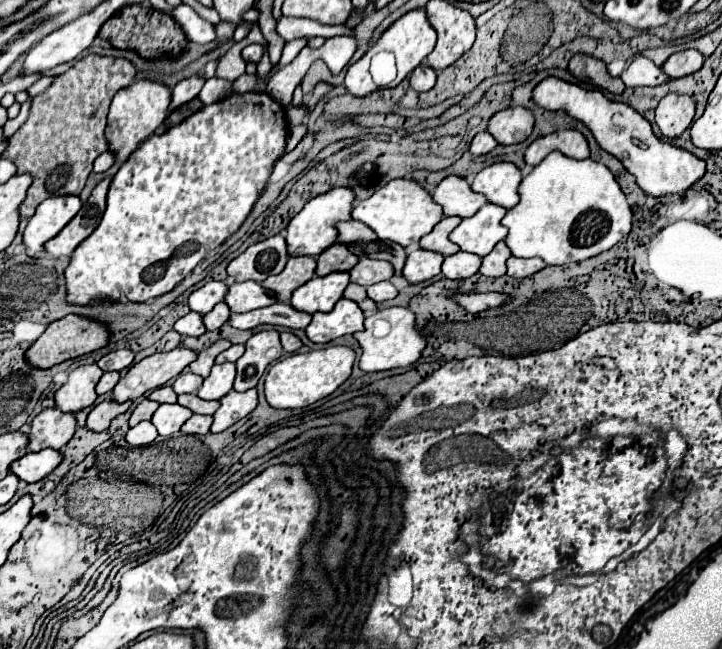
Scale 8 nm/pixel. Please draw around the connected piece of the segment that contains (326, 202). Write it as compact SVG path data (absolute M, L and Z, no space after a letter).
M349 186L331 188L329 192L311 198L311 202L307 202L303 210L287 226L285 240L289 256L319 256L323 250L333 246L339 238L339 230L335 224L343 220L353 220L351 218L353 202L355 202L355 192Z

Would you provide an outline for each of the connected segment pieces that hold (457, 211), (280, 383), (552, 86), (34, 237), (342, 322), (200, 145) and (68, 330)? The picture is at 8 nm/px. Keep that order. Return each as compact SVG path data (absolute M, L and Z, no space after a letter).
M463 176L443 178L433 192L433 200L443 206L445 216L461 216L461 218L473 216L487 202L487 198L475 192L467 182L467 178Z
M329 346L303 354L291 354L275 362L265 378L265 398L273 408L303 408L331 392L335 392L349 376L355 362L355 350L351 346Z
M547 76L533 88L533 102L545 110L565 110L571 118L581 120L593 132L599 146L619 158L637 178L639 188L649 196L677 194L679 198L685 198L685 192L705 174L705 160L699 160L683 148L661 142L653 134L651 124L635 108L625 102L613 102L599 90L585 90L557 76Z
M73 194L51 196L43 200L23 232L23 244L27 246L27 254L39 256L43 252L43 244L53 236L57 236L79 212L79 208L81 208L81 198Z
M341 298L331 312L315 312L311 324L305 328L305 334L311 342L331 342L343 334L353 334L363 330L363 312L361 308L347 298Z
M231 92L227 98L223 98L223 100L215 102L215 104L205 104L201 110L197 110L187 120L183 120L183 124L169 128L161 136L151 134L143 144L139 144L139 148L135 152L131 152L131 156L121 164L121 168L113 176L111 186L109 186L109 194L107 194L107 210L103 214L101 224L73 252L71 262L69 262L67 270L65 270L67 292L69 292L67 300L71 304L87 304L87 302L91 302L95 298L117 300L119 296L127 296L129 300L145 302L149 298L155 298L155 296L161 296L161 294L173 290L175 284L179 284L213 248L221 246L227 238L231 238L241 228L241 224L247 220L247 216L251 214L255 202L259 200L259 196L261 196L261 192L263 192L263 188L265 188L265 184L267 184L275 164L285 154L287 134L289 134L289 126L287 126L287 120L285 120L285 110L267 92L245 92L245 94Z
M69 314L61 320L55 320L49 324L49 328L33 342L33 346L27 350L27 360L29 364L37 368L51 368L55 364L61 364L69 358L77 358L83 354L89 354L93 350L99 350L109 344L111 338L111 328L105 322L89 322L89 318L79 316L79 314Z

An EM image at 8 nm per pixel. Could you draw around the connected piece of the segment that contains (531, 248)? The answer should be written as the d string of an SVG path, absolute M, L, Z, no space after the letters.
M555 150L523 178L519 190L519 204L503 218L509 228L505 244L513 256L537 256L545 264L563 266L605 252L631 232L633 210L625 192L613 172L591 158L575 160Z

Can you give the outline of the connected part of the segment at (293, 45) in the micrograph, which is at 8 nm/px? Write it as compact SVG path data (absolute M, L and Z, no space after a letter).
M298 38L289 42L286 42L281 59L277 65L274 65L270 72L266 76L266 83L269 81L273 73L280 67L285 66L289 63L291 63L296 56L299 54L301 49L307 45L307 38Z

